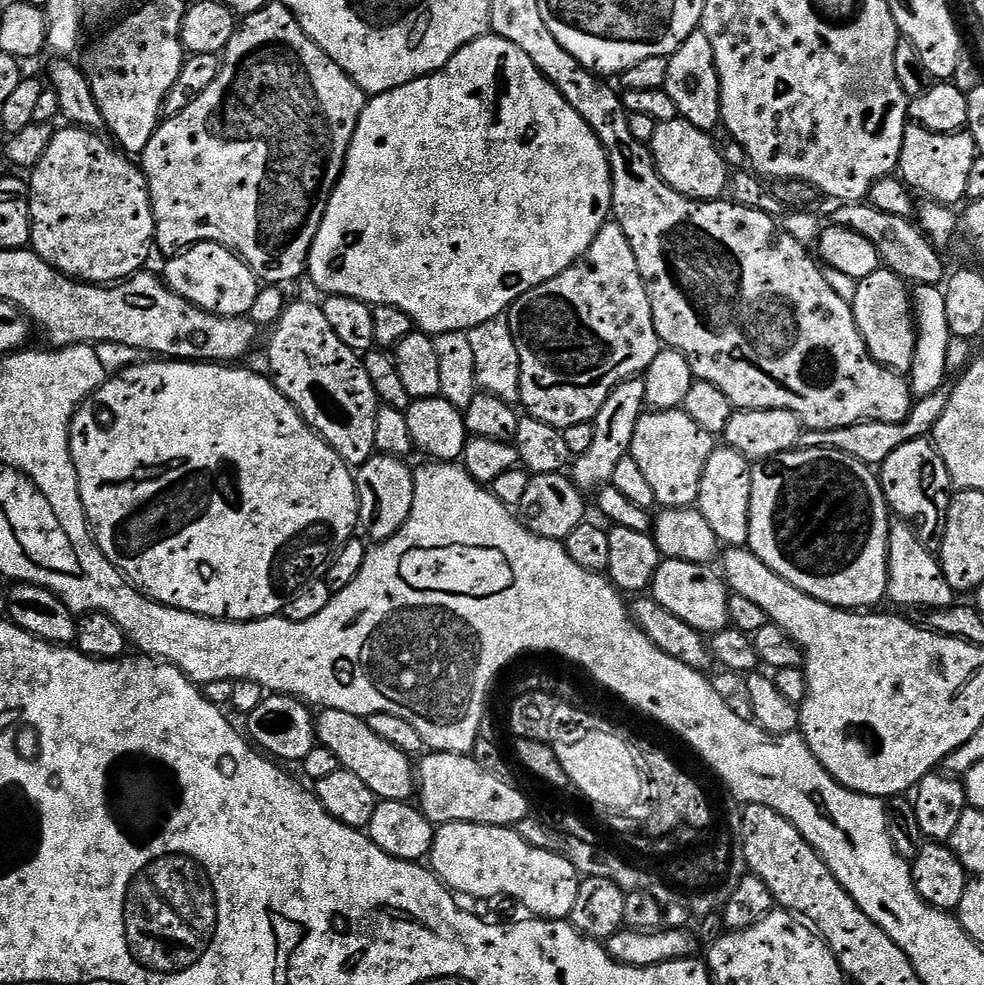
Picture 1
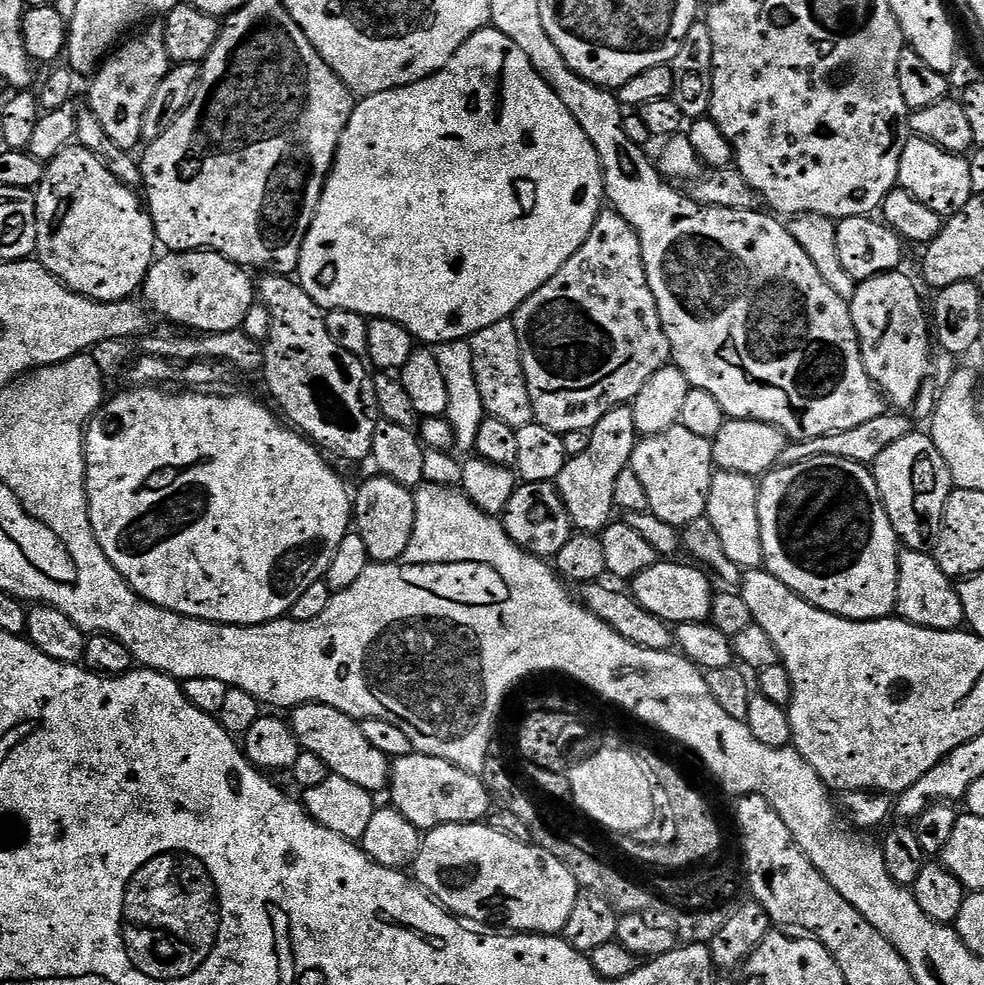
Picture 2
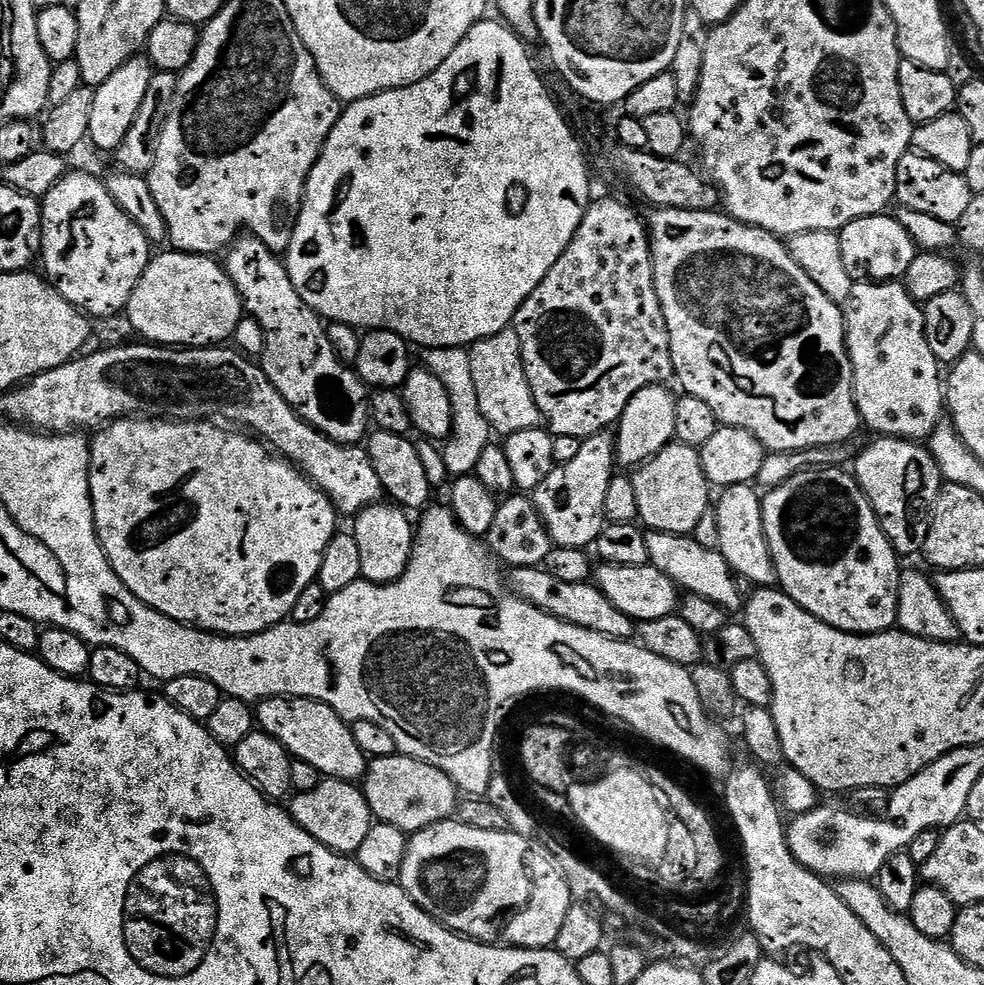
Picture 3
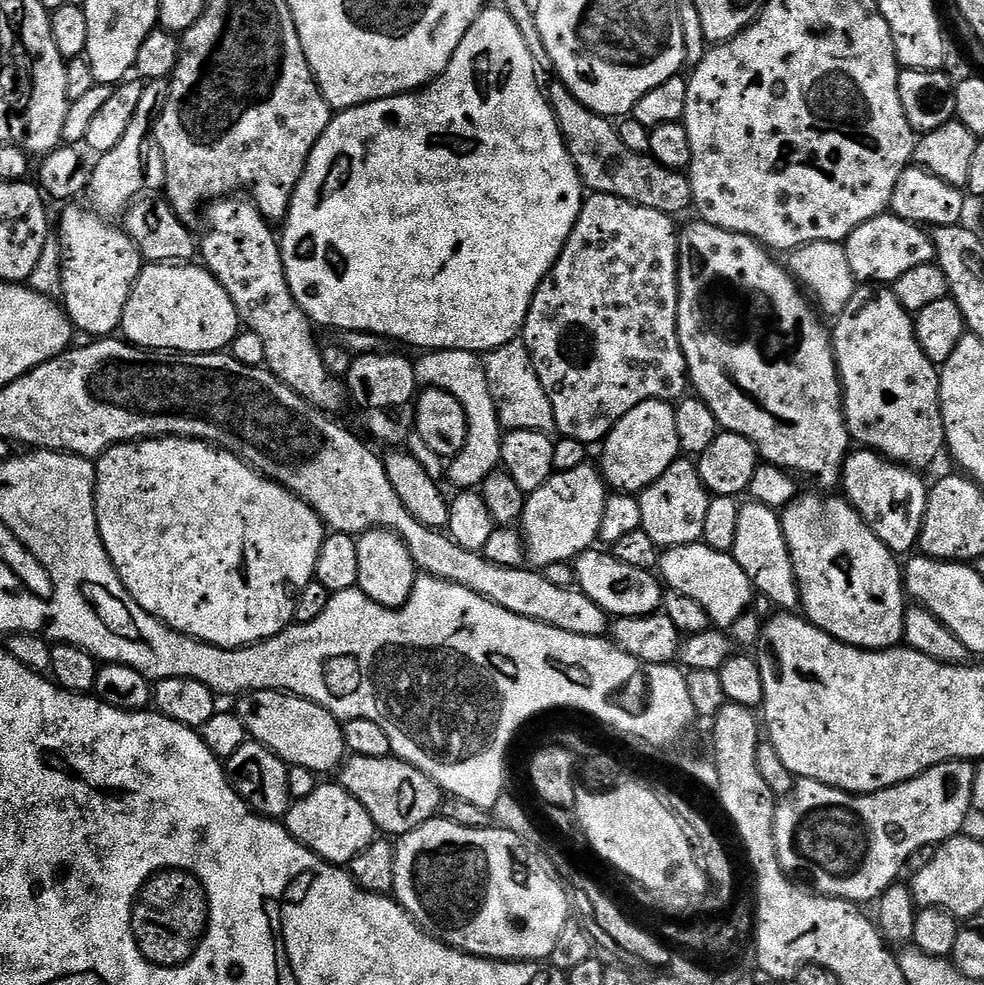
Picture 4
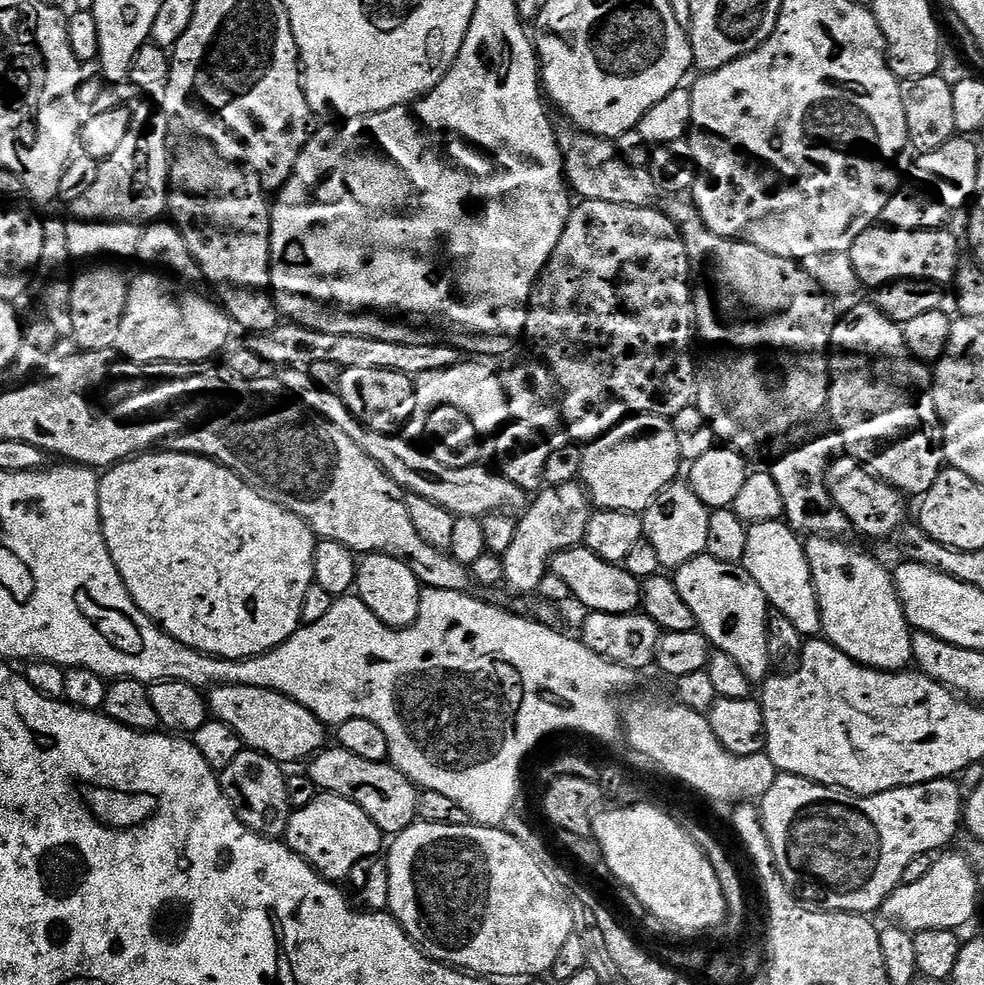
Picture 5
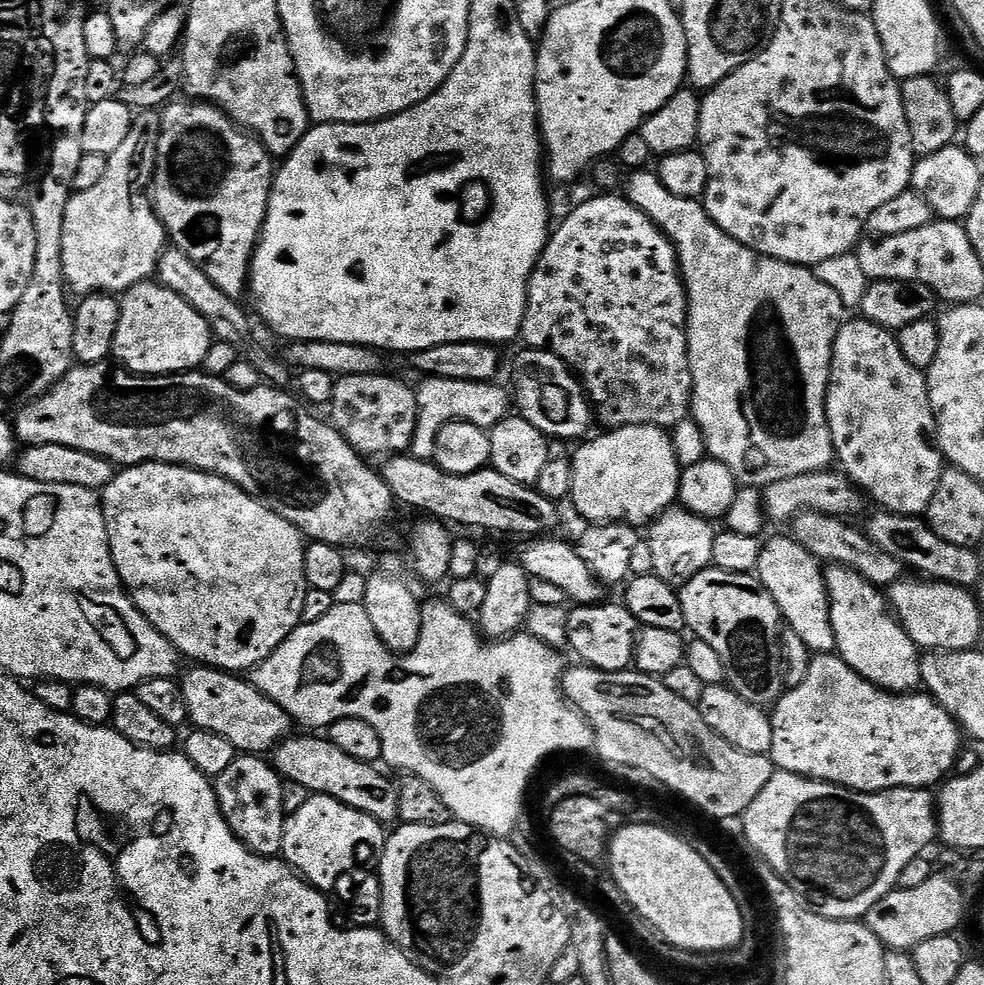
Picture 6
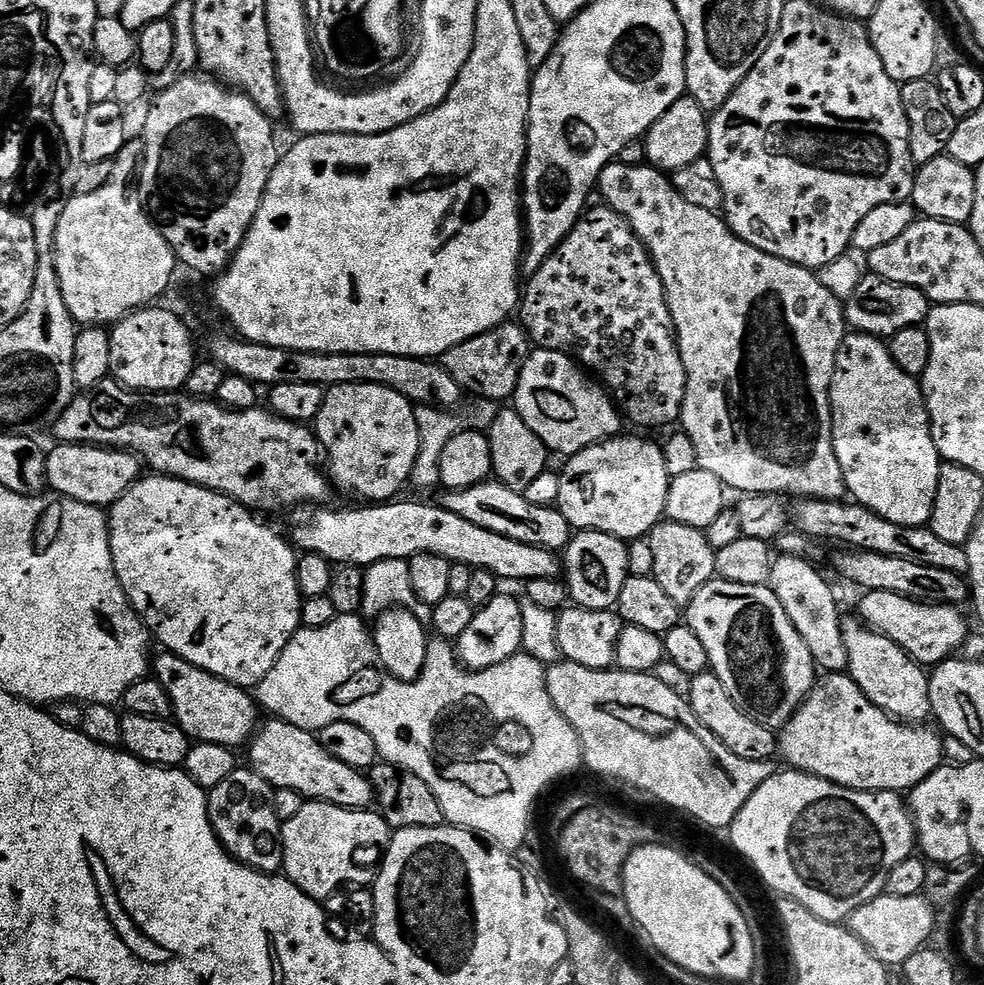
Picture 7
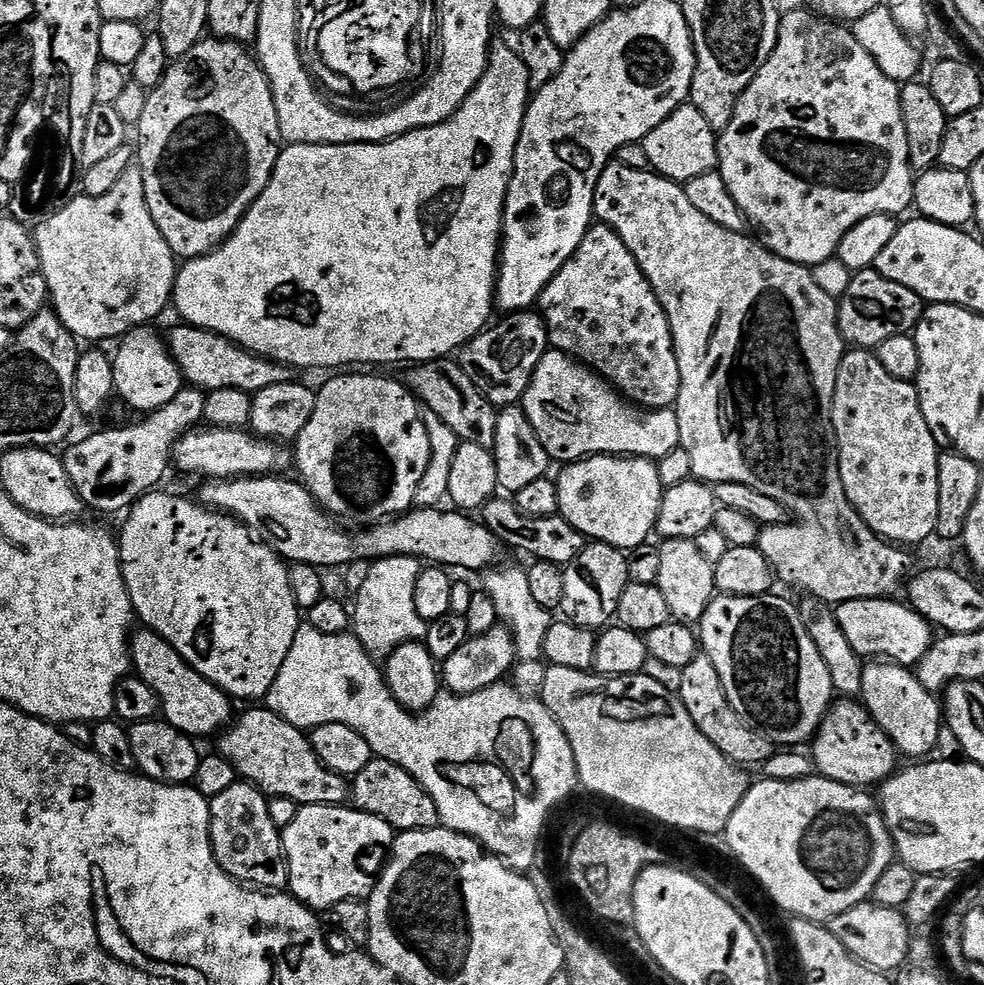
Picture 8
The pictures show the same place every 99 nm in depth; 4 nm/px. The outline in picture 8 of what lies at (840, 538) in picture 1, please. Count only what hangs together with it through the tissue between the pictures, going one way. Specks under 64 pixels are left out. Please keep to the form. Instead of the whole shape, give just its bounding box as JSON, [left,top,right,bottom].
[859,662,942,758]

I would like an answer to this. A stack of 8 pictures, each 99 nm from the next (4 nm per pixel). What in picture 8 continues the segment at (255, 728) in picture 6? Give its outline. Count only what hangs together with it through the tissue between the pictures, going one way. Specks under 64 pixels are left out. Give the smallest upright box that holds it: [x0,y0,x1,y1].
[130,627,234,738]

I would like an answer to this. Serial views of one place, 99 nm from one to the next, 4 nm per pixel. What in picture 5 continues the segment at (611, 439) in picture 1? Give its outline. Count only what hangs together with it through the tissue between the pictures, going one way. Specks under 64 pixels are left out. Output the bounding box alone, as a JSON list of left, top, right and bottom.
[502,483,594,593]

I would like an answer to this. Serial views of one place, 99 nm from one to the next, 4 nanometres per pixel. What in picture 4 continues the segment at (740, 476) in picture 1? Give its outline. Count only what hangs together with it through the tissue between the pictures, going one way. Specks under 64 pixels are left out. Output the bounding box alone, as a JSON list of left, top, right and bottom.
[731,502,800,610]

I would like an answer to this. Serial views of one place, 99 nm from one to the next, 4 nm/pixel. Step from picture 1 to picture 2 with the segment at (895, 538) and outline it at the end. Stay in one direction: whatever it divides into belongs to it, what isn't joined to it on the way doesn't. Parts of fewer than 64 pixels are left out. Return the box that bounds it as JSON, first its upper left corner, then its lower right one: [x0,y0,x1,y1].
[895,552,964,632]

